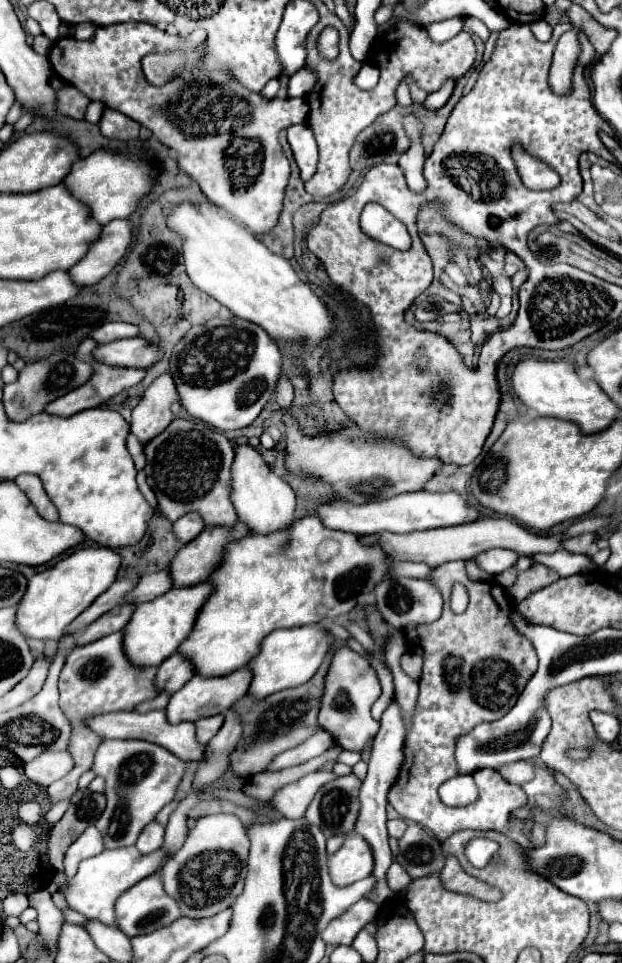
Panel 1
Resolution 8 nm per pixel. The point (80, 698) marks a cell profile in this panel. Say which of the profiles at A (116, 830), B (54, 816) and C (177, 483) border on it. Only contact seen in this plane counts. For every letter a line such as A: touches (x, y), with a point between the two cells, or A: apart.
A: touches (94, 754)
B: touches (60, 802)
C: apart

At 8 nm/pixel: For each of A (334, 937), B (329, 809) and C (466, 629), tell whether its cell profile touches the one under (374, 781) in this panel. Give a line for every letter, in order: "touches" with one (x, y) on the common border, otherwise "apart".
A: touches (372, 902)
B: touches (358, 808)
C: touches (399, 771)

